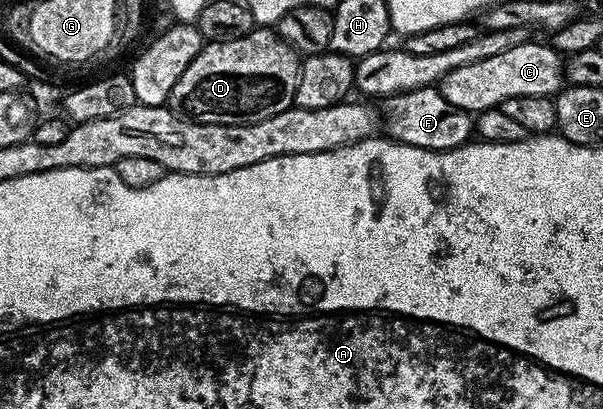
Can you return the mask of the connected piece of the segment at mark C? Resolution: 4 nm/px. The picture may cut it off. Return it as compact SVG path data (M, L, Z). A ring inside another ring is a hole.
M531 39L520 47L512 47L512 51L503 51L493 59L480 59L480 63L468 63L468 67L448 71L440 82L444 99L477 115L486 109L499 108L504 99L516 99L520 95L554 97L564 85L564 61L549 43L537 45L536 41Z

